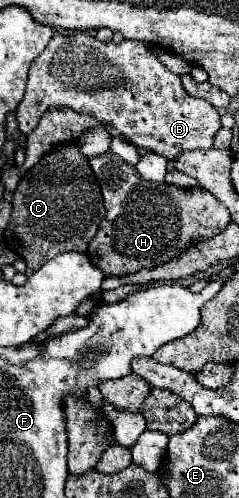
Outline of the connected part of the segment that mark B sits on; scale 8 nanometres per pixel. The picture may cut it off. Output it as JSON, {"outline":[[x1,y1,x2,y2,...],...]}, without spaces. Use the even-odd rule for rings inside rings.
{"outline":[[86,33,54,35,50,45,34,59,26,95,16,109,22,133,30,133,50,109,72,109,106,121,136,147,150,149,166,159,178,159,184,151,210,149,220,129,218,109,184,91,180,75,166,69,142,41,102,43]]}

